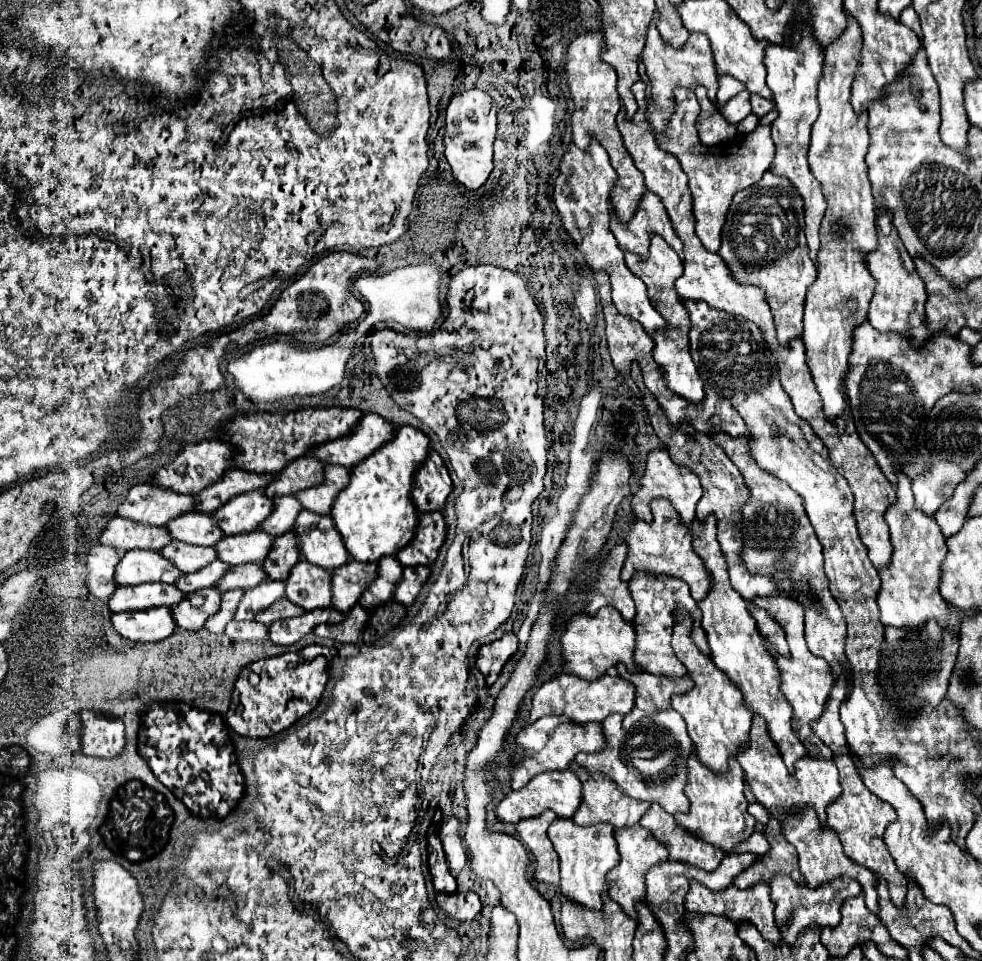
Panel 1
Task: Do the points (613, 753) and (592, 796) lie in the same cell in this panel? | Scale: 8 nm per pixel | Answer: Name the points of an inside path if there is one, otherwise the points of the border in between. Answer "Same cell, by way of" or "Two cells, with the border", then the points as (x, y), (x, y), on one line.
Two cells, with the border (574, 764), (577, 764), (592, 776), (601, 774), (609, 777), (623, 795), (639, 801), (648, 801), (648, 804), (651, 804)

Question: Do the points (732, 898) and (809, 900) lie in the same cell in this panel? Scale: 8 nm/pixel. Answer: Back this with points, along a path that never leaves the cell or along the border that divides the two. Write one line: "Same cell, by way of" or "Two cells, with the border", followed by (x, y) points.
Two cells, with the border (768, 883), (768, 888), (771, 888), (772, 900), (775, 900), (776, 903), (775, 919), (776, 922), (778, 922), (778, 926), (782, 935), (782, 940)

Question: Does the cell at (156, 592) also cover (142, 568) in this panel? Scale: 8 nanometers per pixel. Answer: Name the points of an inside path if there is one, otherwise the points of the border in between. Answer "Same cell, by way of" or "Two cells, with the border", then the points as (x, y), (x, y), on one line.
Two cells, with the border (118, 585), (133, 586), (142, 585), (143, 583), (150, 582), (163, 582), (168, 584), (175, 584)

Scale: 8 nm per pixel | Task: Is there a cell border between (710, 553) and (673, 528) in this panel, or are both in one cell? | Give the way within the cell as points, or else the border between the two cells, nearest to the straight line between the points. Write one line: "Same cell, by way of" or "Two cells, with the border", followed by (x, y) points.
Two cells, with the border (688, 526), (693, 536), (692, 544), (694, 545), (695, 553), (698, 553), (699, 557), (703, 559), (705, 567), (707, 567), (708, 572), (710, 573)

